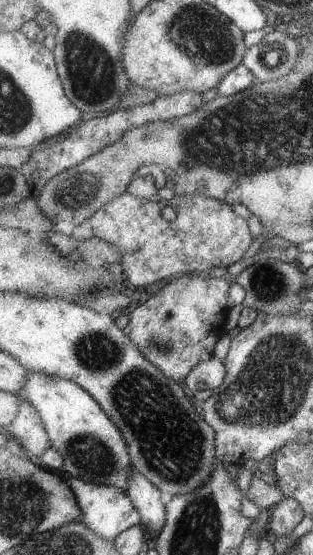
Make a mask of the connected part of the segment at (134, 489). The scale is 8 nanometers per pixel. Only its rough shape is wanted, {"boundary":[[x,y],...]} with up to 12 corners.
{"boundary":[[138,469],[127,490],[144,528],[162,530],[167,499]]}

